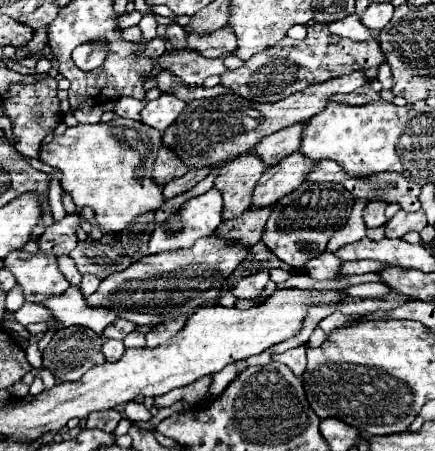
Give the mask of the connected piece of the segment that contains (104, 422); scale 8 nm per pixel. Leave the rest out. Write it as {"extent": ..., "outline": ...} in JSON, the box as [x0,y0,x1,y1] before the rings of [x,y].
{"extent":[86,409,122,433],"outline":[[[110,409],[110,411],[104,411],[104,413],[94,413],[92,417],[88,417],[86,419],[86,427],[88,429],[102,429],[102,431],[108,431],[108,433],[112,433],[114,429],[116,429],[116,425],[118,425],[118,421],[122,419],[122,415],[114,409]]]}

